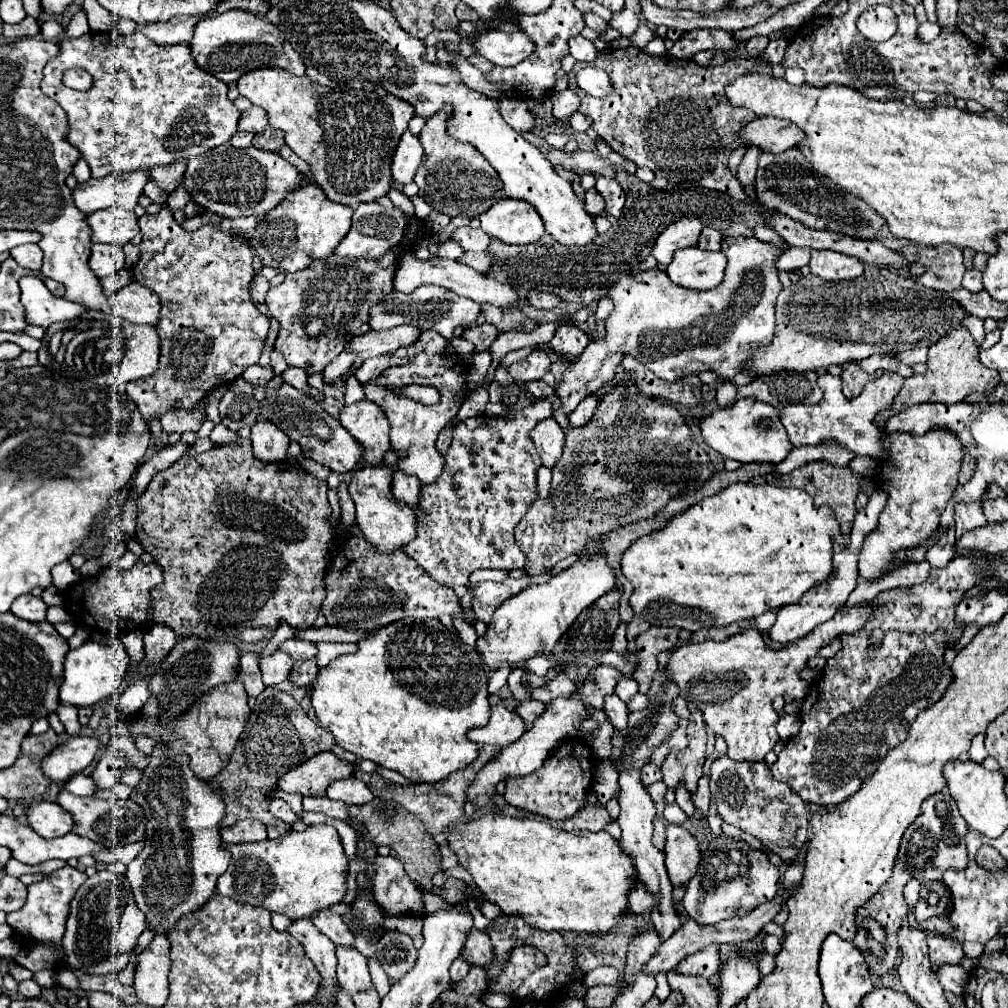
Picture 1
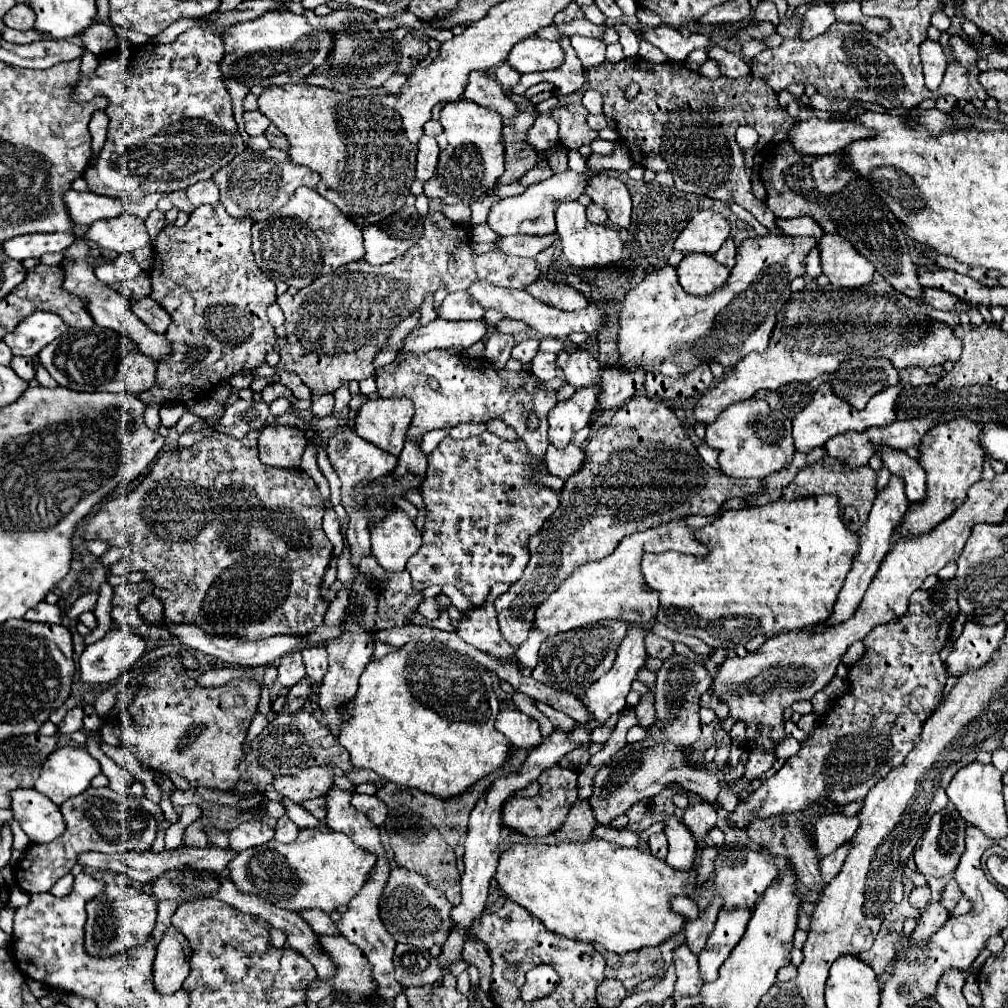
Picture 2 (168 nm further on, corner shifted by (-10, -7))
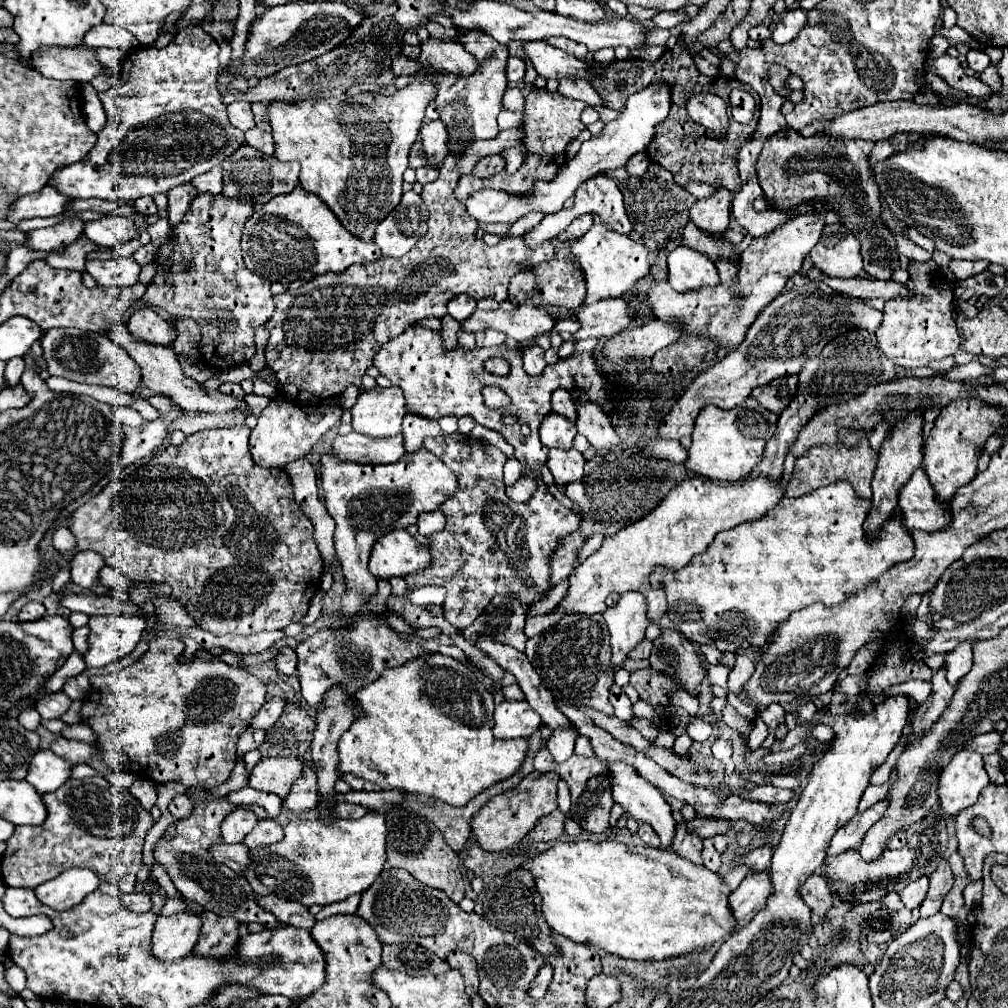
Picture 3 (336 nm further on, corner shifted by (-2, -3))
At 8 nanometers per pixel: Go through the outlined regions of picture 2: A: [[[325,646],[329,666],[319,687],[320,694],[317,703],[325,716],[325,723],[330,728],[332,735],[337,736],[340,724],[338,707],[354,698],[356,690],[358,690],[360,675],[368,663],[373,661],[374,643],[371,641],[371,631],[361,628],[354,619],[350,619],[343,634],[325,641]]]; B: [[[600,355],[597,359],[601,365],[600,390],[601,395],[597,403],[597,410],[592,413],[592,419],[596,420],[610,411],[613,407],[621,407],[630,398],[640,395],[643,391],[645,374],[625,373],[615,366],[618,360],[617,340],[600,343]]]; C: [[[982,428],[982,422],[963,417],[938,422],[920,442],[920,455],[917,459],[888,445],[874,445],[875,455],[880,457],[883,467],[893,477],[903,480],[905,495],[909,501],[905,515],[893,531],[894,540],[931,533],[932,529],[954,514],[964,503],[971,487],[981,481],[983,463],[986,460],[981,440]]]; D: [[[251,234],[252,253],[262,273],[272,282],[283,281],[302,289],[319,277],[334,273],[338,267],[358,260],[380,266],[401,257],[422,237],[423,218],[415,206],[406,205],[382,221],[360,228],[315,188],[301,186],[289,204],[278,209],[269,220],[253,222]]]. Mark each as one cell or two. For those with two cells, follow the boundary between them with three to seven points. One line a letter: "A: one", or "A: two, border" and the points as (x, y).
A: one
B: one
C: two, border (917, 459), (925, 475), (925, 496), (920, 500), (909, 502)
D: two, border (363, 228), (362, 244), (363, 259)

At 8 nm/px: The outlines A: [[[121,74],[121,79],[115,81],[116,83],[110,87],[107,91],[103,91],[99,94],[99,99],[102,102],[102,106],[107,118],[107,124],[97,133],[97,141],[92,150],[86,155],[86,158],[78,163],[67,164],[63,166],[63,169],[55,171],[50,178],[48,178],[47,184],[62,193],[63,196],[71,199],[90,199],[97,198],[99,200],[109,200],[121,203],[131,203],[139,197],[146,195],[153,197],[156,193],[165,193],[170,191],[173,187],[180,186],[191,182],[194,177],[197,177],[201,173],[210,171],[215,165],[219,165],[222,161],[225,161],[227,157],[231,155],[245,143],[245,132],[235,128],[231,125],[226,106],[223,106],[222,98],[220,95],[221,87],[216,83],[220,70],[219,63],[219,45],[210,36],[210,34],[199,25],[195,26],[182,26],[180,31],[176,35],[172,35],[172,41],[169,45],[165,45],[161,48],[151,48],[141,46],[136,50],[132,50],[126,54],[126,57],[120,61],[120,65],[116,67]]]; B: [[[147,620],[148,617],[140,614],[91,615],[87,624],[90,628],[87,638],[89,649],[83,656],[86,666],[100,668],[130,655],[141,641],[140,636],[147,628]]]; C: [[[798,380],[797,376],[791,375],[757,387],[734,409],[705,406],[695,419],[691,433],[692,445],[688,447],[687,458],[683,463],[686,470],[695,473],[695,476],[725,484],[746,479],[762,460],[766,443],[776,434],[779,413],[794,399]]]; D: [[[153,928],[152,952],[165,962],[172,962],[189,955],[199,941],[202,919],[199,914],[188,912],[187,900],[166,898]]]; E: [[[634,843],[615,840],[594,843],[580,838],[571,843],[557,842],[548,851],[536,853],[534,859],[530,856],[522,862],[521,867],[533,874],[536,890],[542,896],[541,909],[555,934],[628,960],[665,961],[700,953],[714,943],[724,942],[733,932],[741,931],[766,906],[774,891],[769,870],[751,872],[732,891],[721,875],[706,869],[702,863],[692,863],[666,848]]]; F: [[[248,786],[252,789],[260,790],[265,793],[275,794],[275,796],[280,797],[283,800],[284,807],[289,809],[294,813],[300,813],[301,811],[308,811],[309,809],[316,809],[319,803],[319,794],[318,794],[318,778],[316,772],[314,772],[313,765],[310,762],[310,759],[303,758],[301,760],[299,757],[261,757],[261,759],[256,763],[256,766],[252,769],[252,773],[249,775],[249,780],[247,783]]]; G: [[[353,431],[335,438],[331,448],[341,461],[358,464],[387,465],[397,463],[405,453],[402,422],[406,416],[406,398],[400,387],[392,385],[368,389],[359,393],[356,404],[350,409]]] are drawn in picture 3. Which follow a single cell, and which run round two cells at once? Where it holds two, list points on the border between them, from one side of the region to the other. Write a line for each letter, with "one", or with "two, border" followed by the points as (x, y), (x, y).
A: one
B: one
C: two, border (749, 396), (764, 406), (778, 414)
D: two, border (187, 912), (173, 912), (169, 915), (160, 916)
E: two, border (732, 891), (728, 895), (728, 904), (731, 915), (736, 922), (733, 928), (734, 931)
F: two, border (302, 760), (300, 772), (283, 800)
G: two, border (353, 431), (376, 437), (400, 434)

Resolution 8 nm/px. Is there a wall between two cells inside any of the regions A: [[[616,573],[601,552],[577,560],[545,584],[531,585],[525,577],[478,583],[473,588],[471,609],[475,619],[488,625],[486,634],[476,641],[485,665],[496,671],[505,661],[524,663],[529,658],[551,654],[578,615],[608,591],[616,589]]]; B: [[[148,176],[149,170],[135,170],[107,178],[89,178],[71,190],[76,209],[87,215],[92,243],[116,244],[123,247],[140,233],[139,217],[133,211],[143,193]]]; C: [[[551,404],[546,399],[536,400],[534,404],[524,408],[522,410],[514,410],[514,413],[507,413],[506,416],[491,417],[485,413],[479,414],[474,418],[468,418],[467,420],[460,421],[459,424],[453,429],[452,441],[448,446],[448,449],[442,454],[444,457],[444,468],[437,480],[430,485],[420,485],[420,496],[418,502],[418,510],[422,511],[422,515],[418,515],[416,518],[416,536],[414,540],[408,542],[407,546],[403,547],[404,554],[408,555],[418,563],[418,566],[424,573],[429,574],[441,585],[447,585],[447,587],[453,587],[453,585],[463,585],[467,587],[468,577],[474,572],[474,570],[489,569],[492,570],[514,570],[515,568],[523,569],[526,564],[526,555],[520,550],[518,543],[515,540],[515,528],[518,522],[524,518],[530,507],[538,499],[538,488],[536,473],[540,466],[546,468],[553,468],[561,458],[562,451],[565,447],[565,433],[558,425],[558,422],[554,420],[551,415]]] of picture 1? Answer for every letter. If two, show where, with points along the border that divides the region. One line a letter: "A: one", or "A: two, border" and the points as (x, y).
A: two, border (530, 585), (527, 585), (518, 593), (506, 599), (493, 612), (488, 625)
B: two, border (132, 211), (119, 207), (102, 208), (87, 215)
C: two, border (550, 417), (540, 419), (530, 430), (532, 444), (542, 464)

